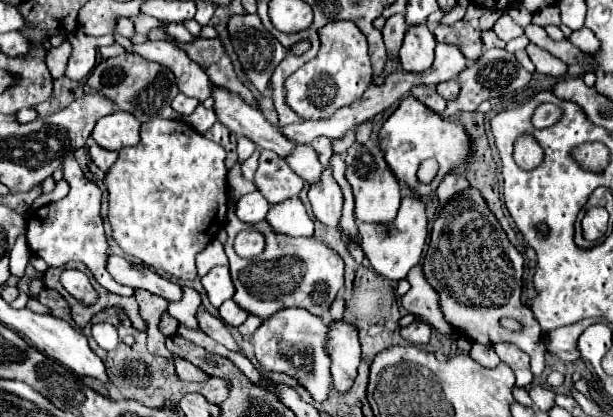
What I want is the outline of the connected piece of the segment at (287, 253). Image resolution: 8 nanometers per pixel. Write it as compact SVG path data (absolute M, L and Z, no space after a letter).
M233 210L227 212L225 220L225 254L229 258L231 278L235 284L235 296L233 300L247 310L249 314L255 314L259 318L267 318L275 314L281 308L295 306L303 308L315 316L327 314L331 302L335 300L337 292L343 288L343 262L341 256L335 250L329 250L323 242L315 238L289 238L287 234L277 234L275 230L269 230L269 224L263 220L257 226L267 236L267 248L263 254L255 258L239 258L233 250L235 236L243 230L243 222L237 218Z

